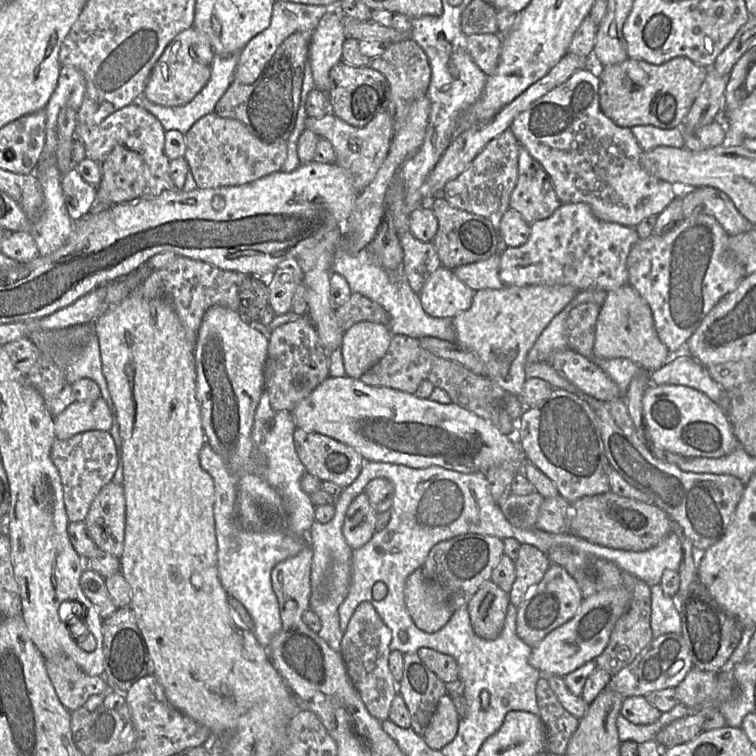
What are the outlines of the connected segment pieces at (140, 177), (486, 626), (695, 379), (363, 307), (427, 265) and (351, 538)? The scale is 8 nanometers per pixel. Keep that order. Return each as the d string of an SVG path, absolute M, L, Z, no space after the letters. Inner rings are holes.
M117 145L101 166L100 201L116 205L148 196L147 169L139 153Z
M486 581L466 606L474 632L485 640L496 639L503 630L509 604L509 594Z
M685 351L671 353L669 360L658 370L650 373L650 384L655 385L682 385L699 390L707 395L712 401L718 403L725 391L709 375L707 368L687 355Z
M354 292L346 303L336 307L335 315L344 332L362 321L380 323L388 327L390 320L388 312L380 304Z
M410 231L398 235L403 248L403 272L415 293L419 293L430 275L441 265L432 243L422 242Z
M363 491L350 504L343 523L343 536L352 550L364 546L376 533L377 513Z

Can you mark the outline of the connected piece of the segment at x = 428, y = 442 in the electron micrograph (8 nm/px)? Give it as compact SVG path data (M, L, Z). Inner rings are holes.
M347 375L342 377L329 376L320 383L307 397L302 399L291 411L296 427L306 432L314 432L331 437L341 443L344 443L356 450L366 461L378 461L385 463L394 463L405 465L411 468L427 468L430 466L440 466L460 473L470 474L475 472L486 472L487 470L501 466L508 462L521 462L521 472L524 465L524 457L519 448L517 440L513 435L502 433L494 424L476 415L475 413L464 409L457 404L441 404L429 399L422 399L414 394L409 394L389 387L368 386L359 379L351 378Z

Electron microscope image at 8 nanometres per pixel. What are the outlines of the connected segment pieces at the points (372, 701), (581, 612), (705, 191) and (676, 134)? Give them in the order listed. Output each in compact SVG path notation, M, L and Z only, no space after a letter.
M362 602L349 620L339 648L353 686L368 712L380 722L389 719L392 701L398 694L397 683L389 669L391 638L391 630L384 624L374 607L369 602Z
M626 587L604 590L583 599L572 619L551 631L537 646L532 648L529 664L539 670L543 676L564 677L595 660L606 648L618 619L628 611L630 601L631 592Z
M701 187L700 190L704 211L711 214L729 236L754 228L724 192L712 187Z
M638 125L631 127L630 130L644 152L660 146L684 148L681 127L661 129L650 125Z

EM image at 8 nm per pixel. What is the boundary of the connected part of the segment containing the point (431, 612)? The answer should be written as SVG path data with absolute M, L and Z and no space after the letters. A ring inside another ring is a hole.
M422 568L416 569L406 579L404 602L415 625L426 633L443 628L455 611L446 590L429 579Z

